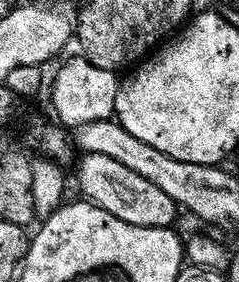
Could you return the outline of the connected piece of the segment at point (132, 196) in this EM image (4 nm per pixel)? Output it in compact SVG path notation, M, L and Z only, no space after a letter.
M83 153L77 162L76 178L78 190L82 193L79 195L85 201L99 206L112 216L127 221L128 224L151 226L152 228L175 225L180 214L179 205L167 193L162 192L155 184L132 171L127 165L120 164L119 161L109 156L90 153Z

